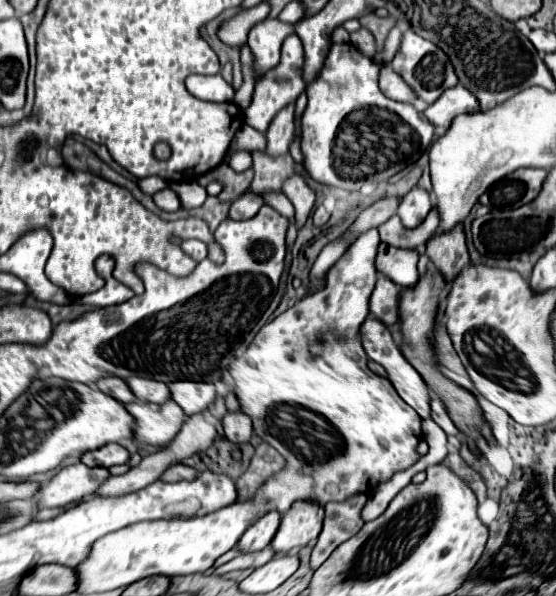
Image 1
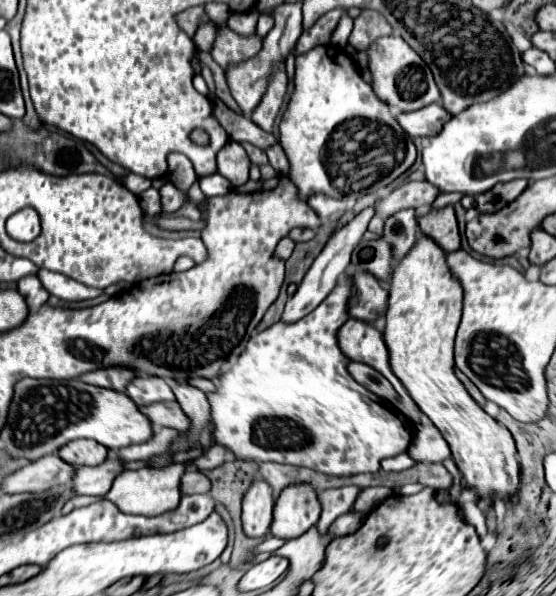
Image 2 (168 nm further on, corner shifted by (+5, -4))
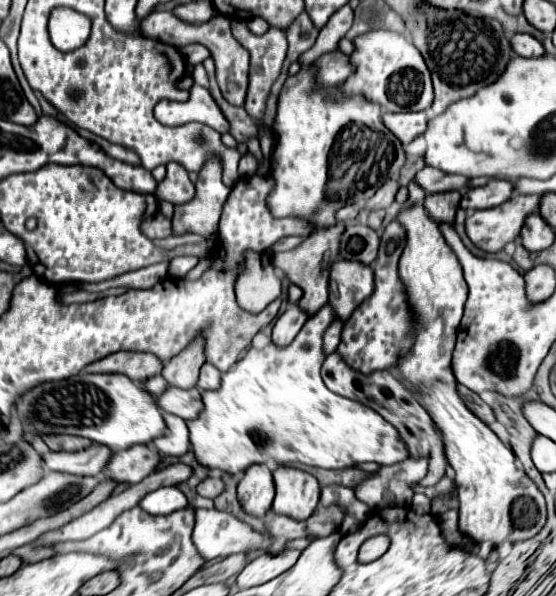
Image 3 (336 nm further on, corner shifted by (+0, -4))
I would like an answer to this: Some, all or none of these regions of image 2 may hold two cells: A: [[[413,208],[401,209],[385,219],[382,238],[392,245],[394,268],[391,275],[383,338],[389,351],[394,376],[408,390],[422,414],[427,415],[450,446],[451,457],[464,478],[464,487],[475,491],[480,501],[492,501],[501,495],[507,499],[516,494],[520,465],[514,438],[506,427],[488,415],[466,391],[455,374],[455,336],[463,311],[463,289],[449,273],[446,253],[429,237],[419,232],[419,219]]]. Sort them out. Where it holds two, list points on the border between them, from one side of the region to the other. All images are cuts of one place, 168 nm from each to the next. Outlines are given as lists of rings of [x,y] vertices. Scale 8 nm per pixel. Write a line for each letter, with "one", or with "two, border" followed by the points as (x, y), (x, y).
A: two, border (420, 233), (417, 236), (416, 243), (394, 264)

